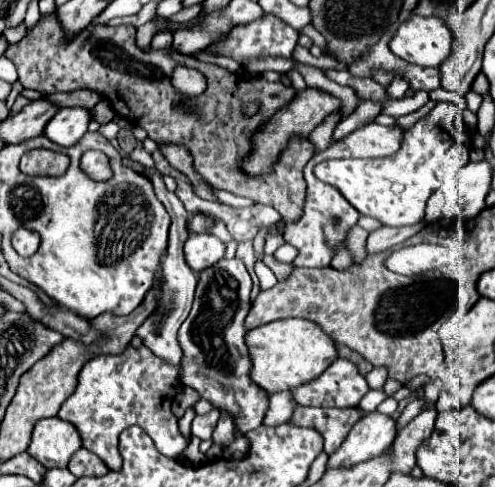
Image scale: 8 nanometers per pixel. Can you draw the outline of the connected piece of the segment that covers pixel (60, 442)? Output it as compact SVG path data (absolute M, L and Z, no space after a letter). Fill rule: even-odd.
M58 417L42 419L34 425L28 453L46 469L66 467L70 457L82 447L82 439L74 425Z

